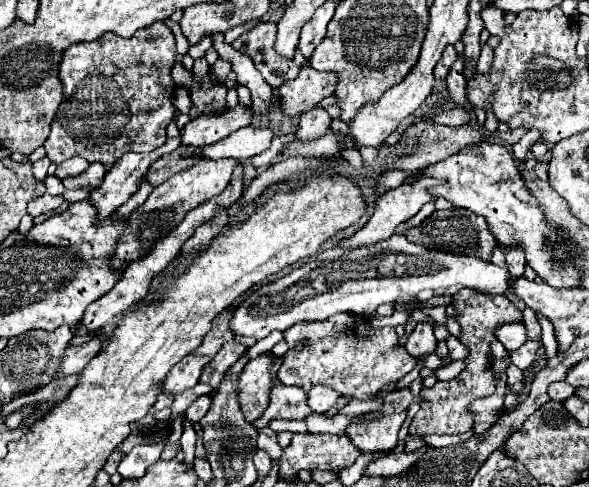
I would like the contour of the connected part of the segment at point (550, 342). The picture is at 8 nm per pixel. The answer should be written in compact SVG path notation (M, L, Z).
M535 312L535 315L542 329L542 343L545 347L545 354L548 359L551 359L557 355L557 343L553 326L540 312Z

